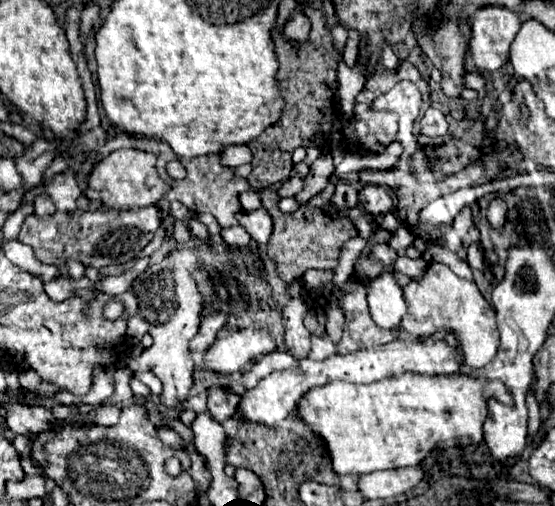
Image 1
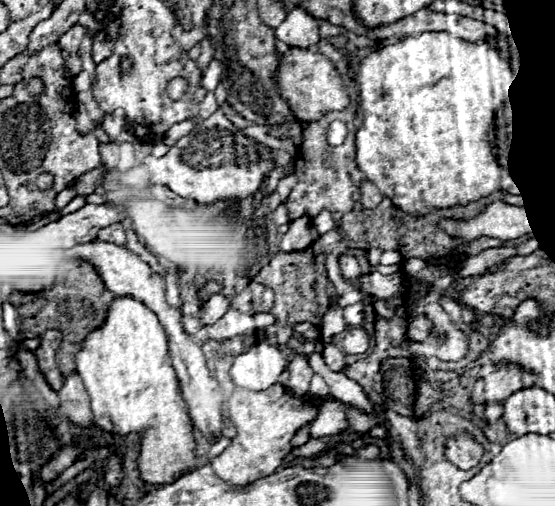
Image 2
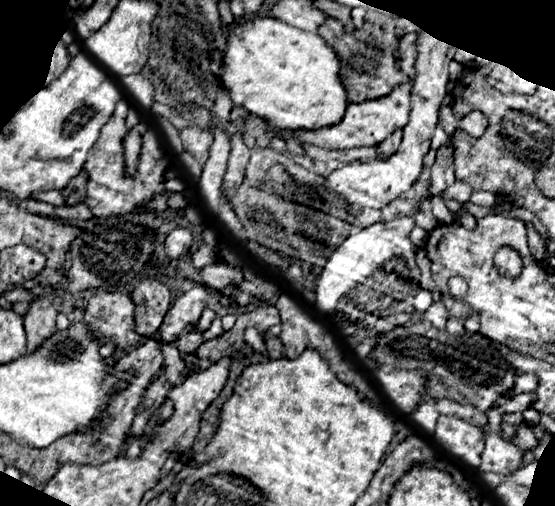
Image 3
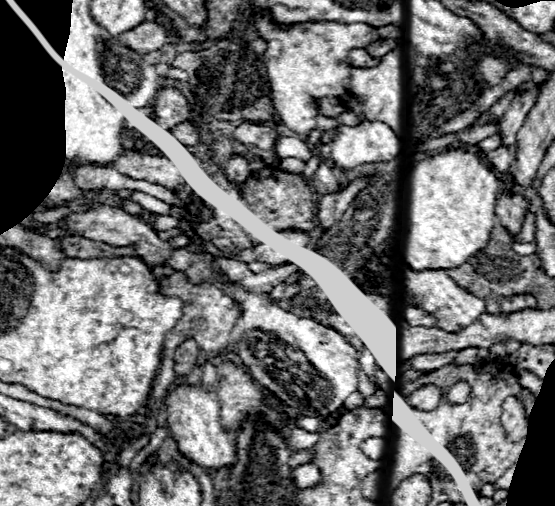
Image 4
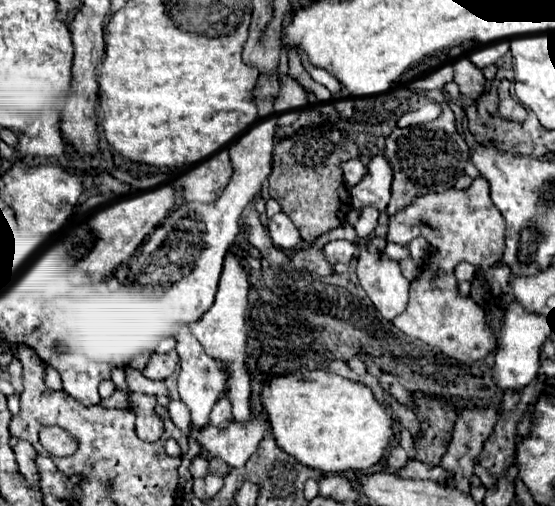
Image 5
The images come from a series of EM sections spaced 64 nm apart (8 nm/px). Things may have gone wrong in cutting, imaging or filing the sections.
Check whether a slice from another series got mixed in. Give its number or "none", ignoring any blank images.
none

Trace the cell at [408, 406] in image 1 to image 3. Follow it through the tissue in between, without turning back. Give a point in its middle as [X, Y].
[288, 75]

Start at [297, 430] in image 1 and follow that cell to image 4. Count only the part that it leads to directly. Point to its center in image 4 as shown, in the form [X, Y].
[499, 271]

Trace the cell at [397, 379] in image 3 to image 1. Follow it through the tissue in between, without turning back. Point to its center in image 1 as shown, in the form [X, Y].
[128, 180]

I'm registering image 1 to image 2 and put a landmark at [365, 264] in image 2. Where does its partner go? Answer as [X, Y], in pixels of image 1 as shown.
[302, 171]

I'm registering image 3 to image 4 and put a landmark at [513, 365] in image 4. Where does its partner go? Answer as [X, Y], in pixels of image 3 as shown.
[466, 69]

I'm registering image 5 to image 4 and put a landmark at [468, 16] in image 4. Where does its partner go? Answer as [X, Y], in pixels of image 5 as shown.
[526, 405]

